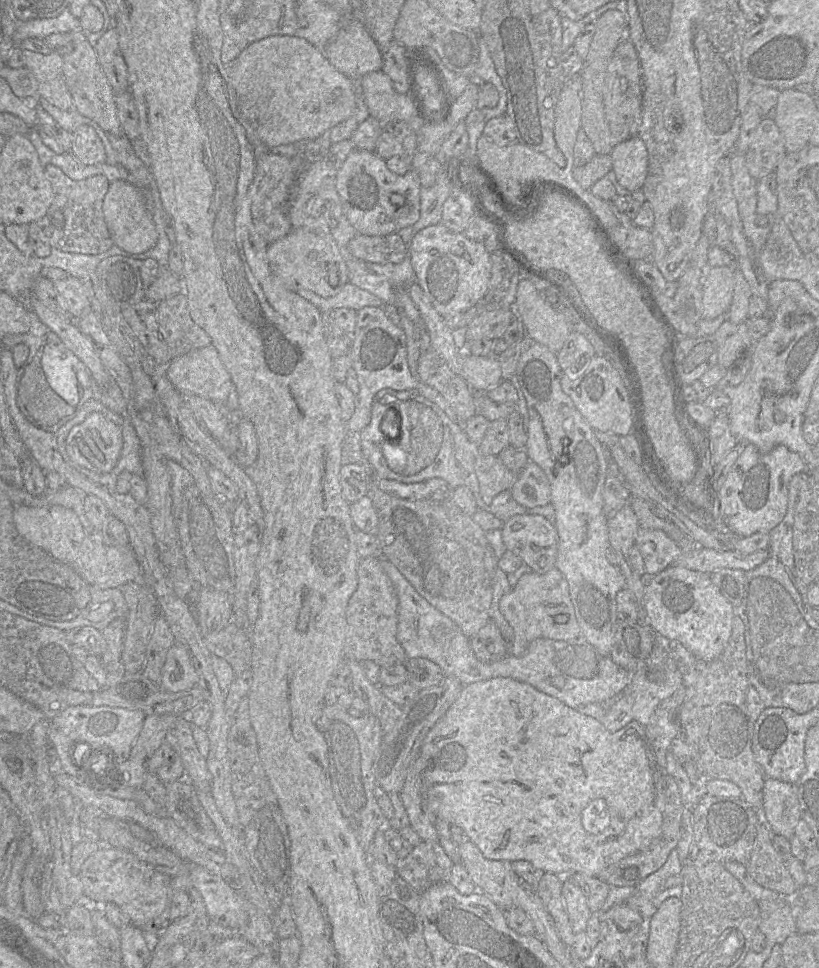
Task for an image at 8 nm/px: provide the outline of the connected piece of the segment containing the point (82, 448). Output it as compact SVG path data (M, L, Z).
M93 412L75 425L66 438L66 451L77 465L108 473L117 465L123 446L121 427Z

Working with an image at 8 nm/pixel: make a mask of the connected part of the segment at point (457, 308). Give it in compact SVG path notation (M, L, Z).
M442 223L416 232L409 245L408 255L416 283L441 315L464 312L485 296L491 276L490 253L482 243L455 233Z

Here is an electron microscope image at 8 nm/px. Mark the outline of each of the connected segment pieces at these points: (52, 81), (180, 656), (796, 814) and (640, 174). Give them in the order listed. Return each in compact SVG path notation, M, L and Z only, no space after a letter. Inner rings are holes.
M15 46L5 64L11 68L26 67L38 81L38 96L61 110L74 109L72 96L63 74L63 56L57 52L42 54L20 50Z
M174 643L161 670L160 690L178 692L195 686L198 675L186 647Z
M766 778L763 785L762 816L773 835L790 839L801 819L796 784Z
M636 135L618 143L610 157L618 183L632 192L640 191L648 171L648 151L643 140Z

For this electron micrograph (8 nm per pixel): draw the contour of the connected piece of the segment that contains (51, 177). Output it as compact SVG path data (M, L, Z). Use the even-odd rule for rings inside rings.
M53 164L45 166L45 174L52 186L52 203L42 218L28 224L31 238L69 253L96 255L109 250L114 241L103 214L109 180L104 175L95 175L75 181Z

